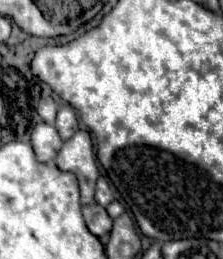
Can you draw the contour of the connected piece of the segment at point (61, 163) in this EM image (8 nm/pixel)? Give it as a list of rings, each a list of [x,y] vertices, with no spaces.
[[[79,130],[71,140],[63,144],[57,156],[57,166],[59,170],[67,170],[77,176],[81,188],[81,204],[91,204],[99,168],[93,154],[91,134],[87,130]]]

